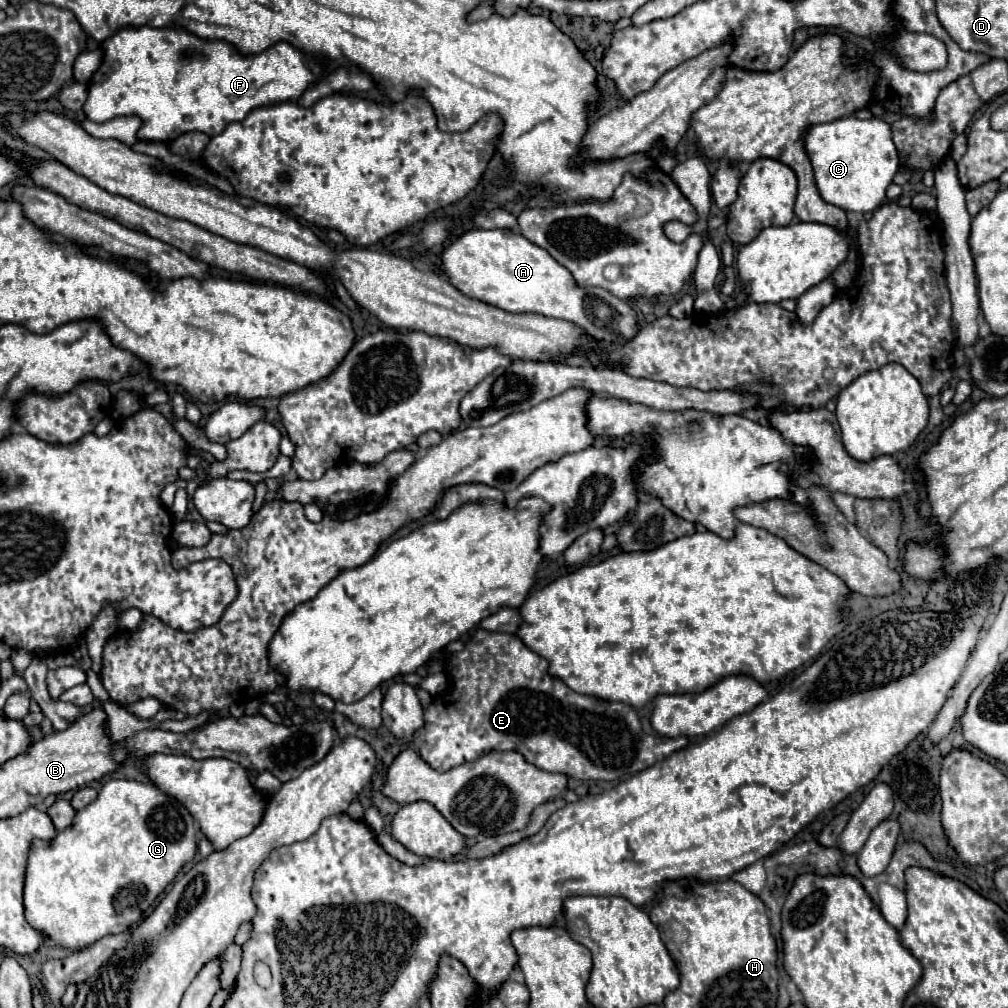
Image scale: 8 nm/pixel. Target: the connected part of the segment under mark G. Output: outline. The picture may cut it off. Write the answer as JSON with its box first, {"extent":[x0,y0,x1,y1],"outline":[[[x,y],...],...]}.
{"extent":[25,780,197,950],"outline":[[[109,780],[89,808],[75,814],[73,824],[55,836],[51,844],[33,840],[27,878],[25,878],[25,914],[33,928],[47,932],[49,940],[81,950],[109,934],[121,934],[137,924],[151,906],[163,896],[185,864],[197,852],[197,830],[189,810],[175,798],[163,794],[153,784],[135,780]]]}

